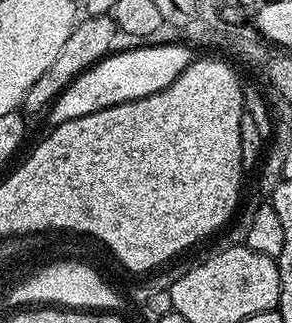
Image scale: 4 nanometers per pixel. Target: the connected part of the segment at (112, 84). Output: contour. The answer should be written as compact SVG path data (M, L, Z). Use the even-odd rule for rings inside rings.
M181 42L143 46L129 51L111 53L81 73L58 95L47 112L52 127L92 115L93 112L115 107L117 104L143 99L147 95L171 86L173 80L191 66L194 49Z

